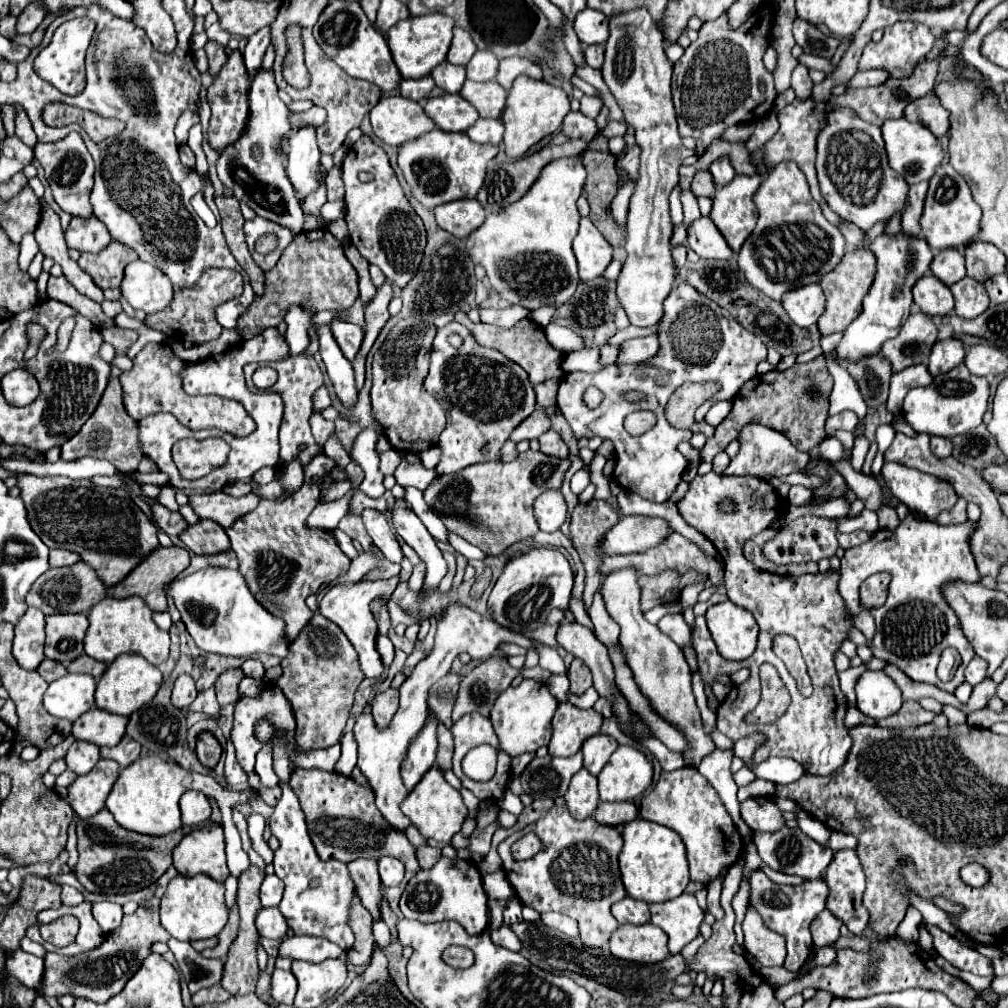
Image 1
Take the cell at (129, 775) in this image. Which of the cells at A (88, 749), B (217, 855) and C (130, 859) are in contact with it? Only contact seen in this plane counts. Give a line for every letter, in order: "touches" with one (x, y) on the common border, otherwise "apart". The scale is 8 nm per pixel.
A: apart
B: touches (224, 849)
C: touches (137, 831)

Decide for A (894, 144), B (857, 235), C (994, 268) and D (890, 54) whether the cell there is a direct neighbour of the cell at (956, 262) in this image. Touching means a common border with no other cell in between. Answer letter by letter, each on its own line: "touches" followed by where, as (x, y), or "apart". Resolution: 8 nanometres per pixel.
A: apart
B: touches (931, 261)
C: touches (965, 262)
D: apart

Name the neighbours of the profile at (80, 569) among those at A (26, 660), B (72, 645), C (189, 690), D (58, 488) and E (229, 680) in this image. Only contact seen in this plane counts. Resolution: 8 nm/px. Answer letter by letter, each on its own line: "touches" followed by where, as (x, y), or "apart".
A: touches (38, 609)
B: touches (66, 613)
C: apart
D: touches (95, 571)
E: apart

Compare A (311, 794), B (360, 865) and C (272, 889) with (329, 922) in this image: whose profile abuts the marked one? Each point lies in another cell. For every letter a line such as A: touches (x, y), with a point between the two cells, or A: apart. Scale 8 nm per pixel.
A: touches (306, 824)
B: touches (350, 879)
C: touches (283, 888)

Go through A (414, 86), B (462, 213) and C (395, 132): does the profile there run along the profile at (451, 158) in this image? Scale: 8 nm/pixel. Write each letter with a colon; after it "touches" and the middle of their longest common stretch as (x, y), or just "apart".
A: apart
B: touches (454, 199)
C: touches (417, 137)

